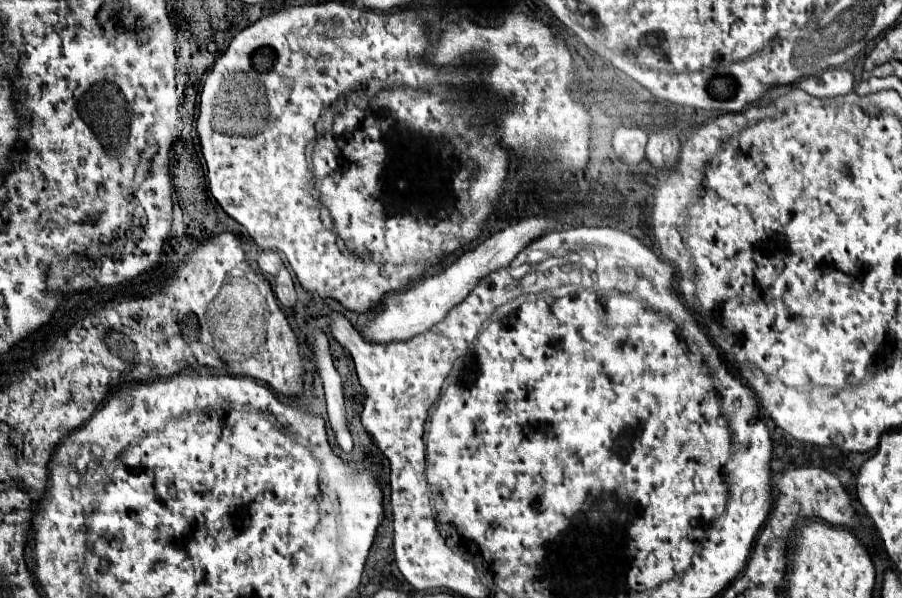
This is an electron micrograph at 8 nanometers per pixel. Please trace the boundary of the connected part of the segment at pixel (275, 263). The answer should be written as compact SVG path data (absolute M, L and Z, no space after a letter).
M262 251L260 257L258 257L258 267L262 273L268 273L268 275L276 275L278 269L282 265L282 259L276 251Z

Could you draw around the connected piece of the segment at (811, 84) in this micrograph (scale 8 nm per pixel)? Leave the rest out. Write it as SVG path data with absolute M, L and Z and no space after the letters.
M826 69L822 75L804 77L796 85L814 97L846 95L854 87L854 73L848 69Z

